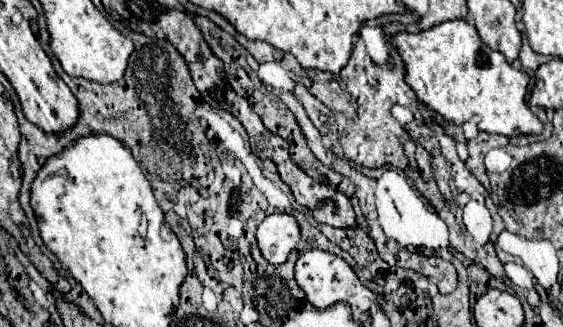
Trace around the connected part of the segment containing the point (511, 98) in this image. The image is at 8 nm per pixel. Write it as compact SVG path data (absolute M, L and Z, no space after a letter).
M444 21L428 31L418 35L412 33L398 33L392 37L392 45L404 59L406 65L406 83L418 95L418 99L430 107L432 111L440 113L446 121L462 125L466 121L474 121L478 131L486 131L492 135L504 137L520 137L520 135L540 135L542 123L540 119L528 109L526 105L526 91L528 91L528 75L516 67L512 67L502 53L490 49L482 43L476 27L466 21Z

